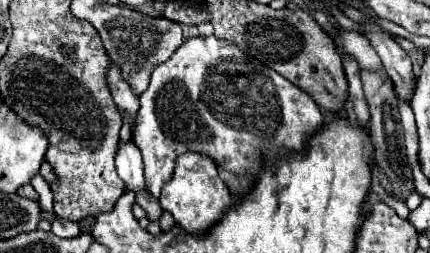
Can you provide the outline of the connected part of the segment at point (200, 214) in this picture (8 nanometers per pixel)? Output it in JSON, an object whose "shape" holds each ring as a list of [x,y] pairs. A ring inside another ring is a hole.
{"shape":[[[188,152],[176,160],[174,176],[162,188],[160,204],[162,204],[162,210],[174,216],[176,224],[182,230],[186,230],[192,236],[198,236],[208,232],[212,226],[216,226],[216,222],[220,222],[228,206],[232,206],[232,196],[226,184],[222,182],[222,178],[218,176],[216,166],[210,158],[204,158],[202,154],[196,154],[196,152]]]}

